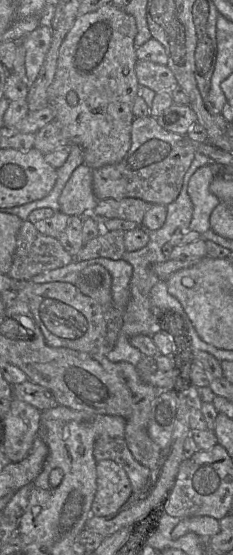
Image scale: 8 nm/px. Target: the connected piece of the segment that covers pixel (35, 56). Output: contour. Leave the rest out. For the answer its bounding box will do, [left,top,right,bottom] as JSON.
[21,23,52,86]

